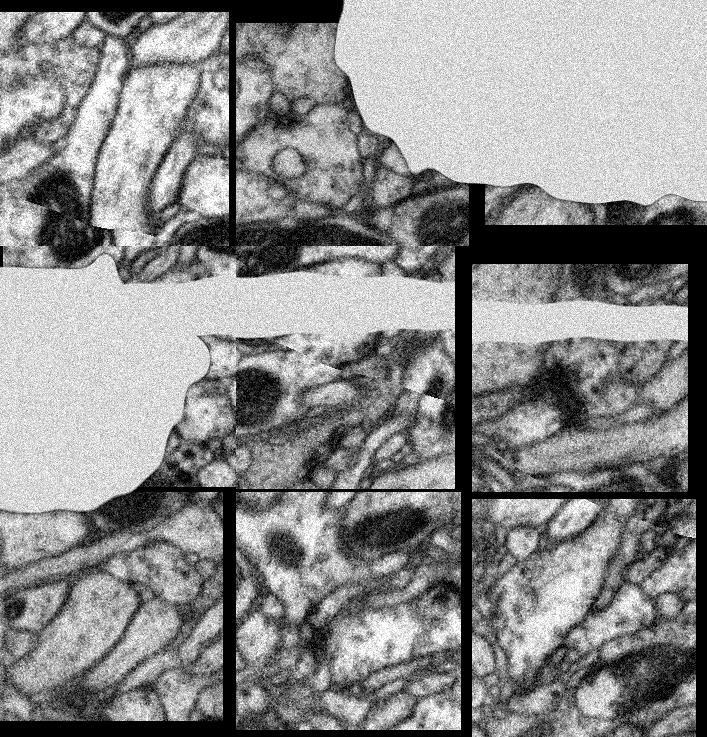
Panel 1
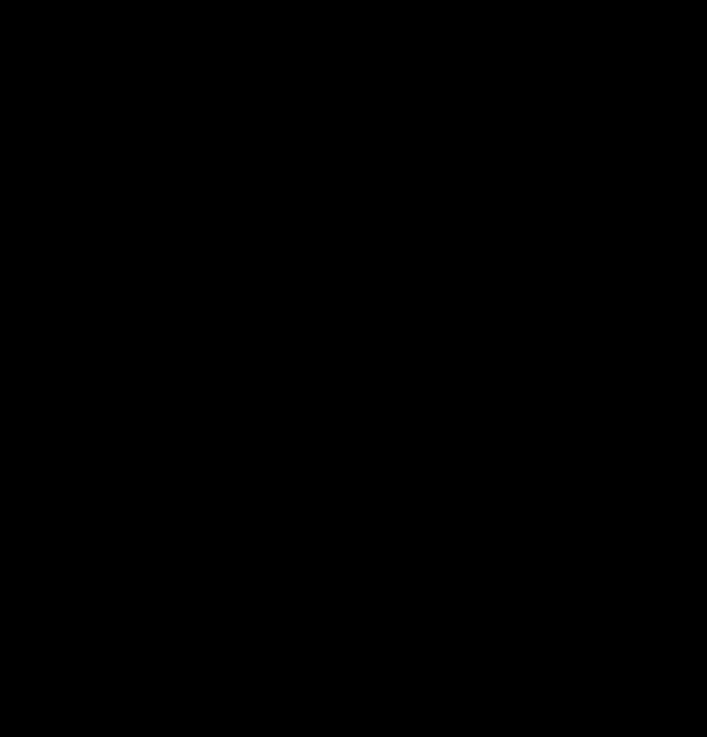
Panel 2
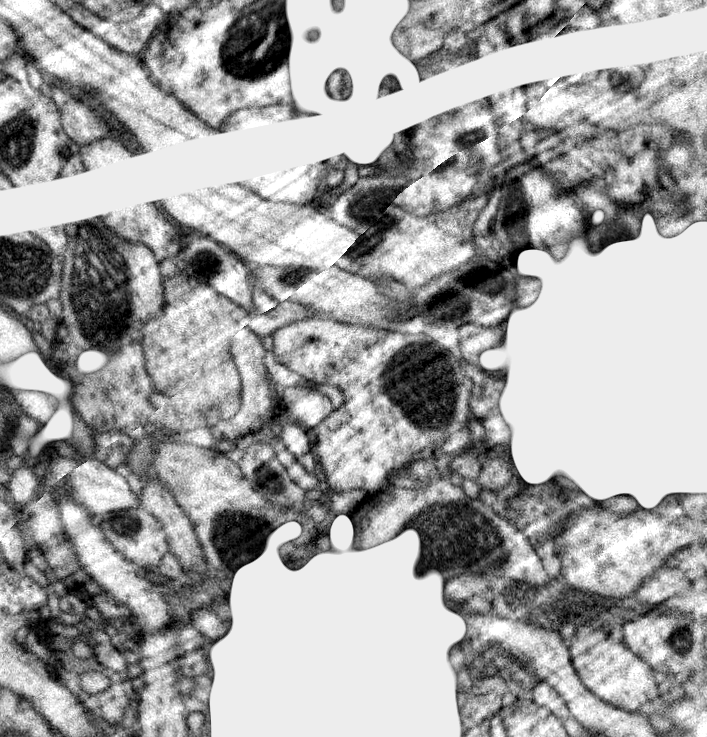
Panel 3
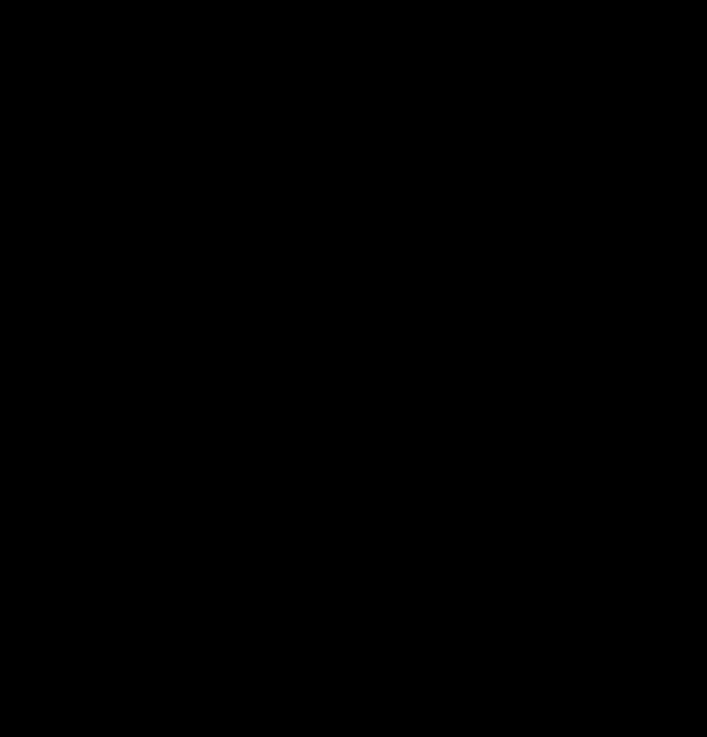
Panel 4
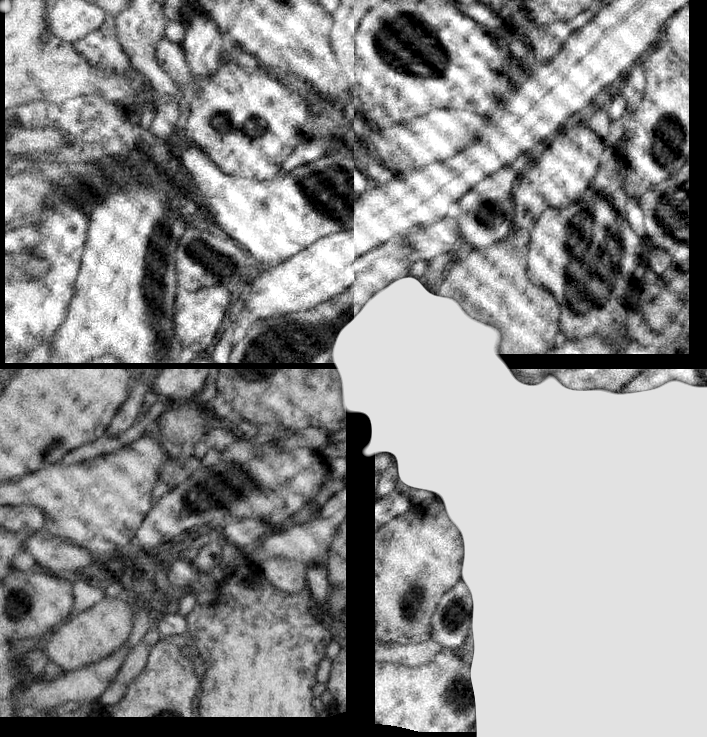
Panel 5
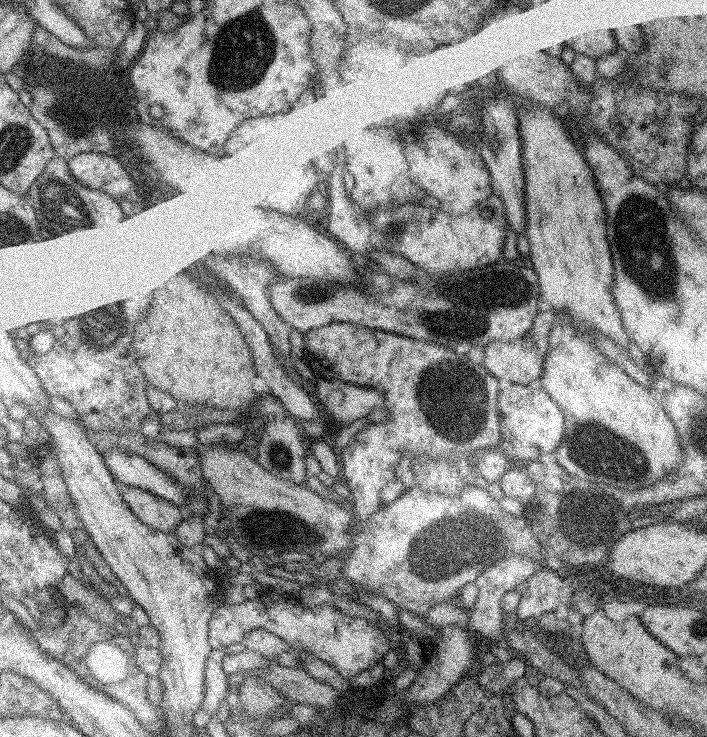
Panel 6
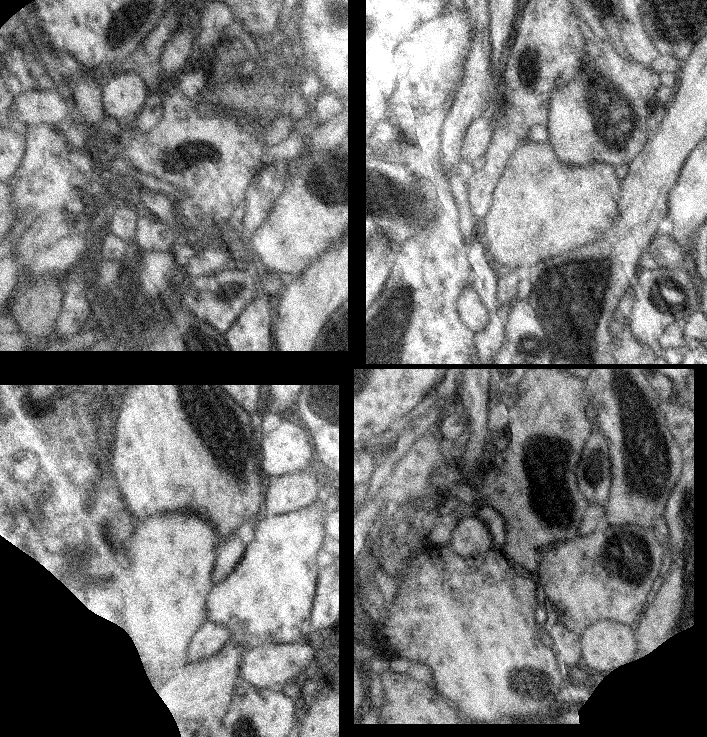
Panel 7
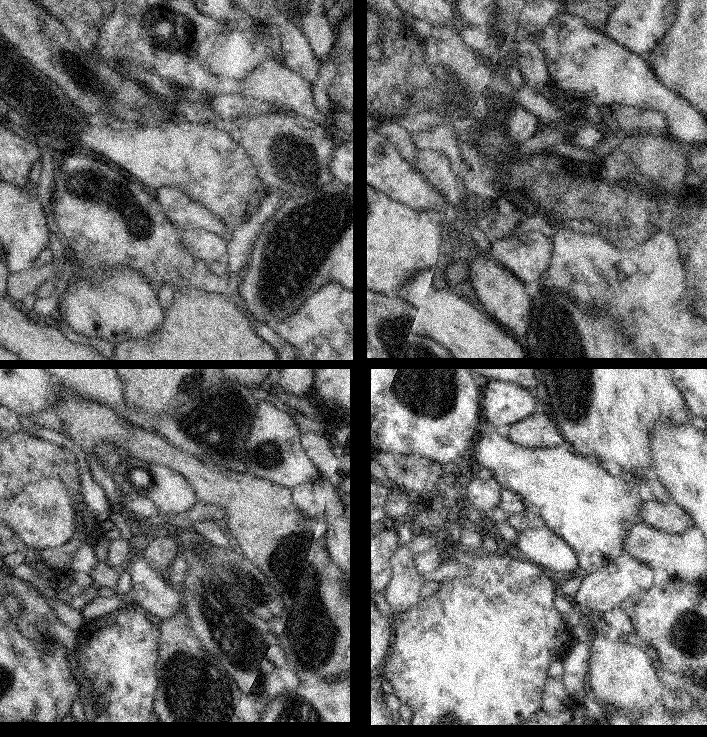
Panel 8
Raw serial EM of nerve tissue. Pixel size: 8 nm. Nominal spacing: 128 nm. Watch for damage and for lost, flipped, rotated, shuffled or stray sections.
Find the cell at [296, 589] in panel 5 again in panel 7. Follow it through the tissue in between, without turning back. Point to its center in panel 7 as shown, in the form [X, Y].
[472, 537]

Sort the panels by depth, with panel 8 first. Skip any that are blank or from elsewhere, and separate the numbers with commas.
8, 7, 5, 3, 6, 1

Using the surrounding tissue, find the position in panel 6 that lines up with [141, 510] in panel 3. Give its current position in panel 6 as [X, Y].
[157, 488]

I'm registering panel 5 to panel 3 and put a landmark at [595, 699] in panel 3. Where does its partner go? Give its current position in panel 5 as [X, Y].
[105, 648]

